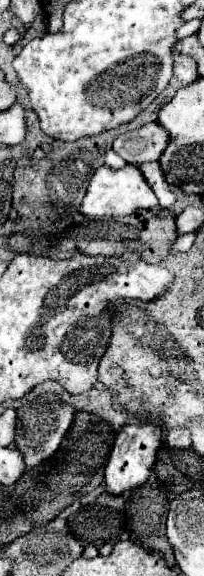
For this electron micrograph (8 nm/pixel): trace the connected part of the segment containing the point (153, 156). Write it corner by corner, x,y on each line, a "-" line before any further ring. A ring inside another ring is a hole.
152,122
120,134
114,140
114,150
128,164
142,164
159,160
170,141
167,131
158,123

